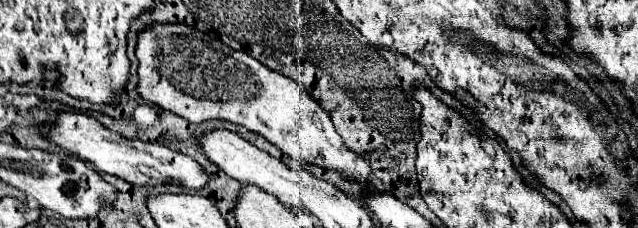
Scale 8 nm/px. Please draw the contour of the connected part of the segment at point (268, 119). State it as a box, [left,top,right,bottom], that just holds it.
[137,23,373,187]

